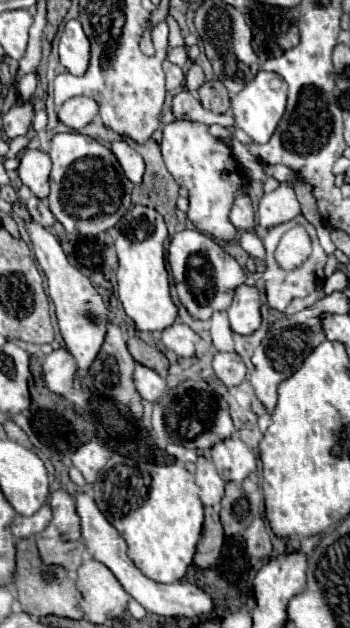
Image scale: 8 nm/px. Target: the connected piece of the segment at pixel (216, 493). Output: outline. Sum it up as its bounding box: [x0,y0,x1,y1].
[195,456,225,508]

